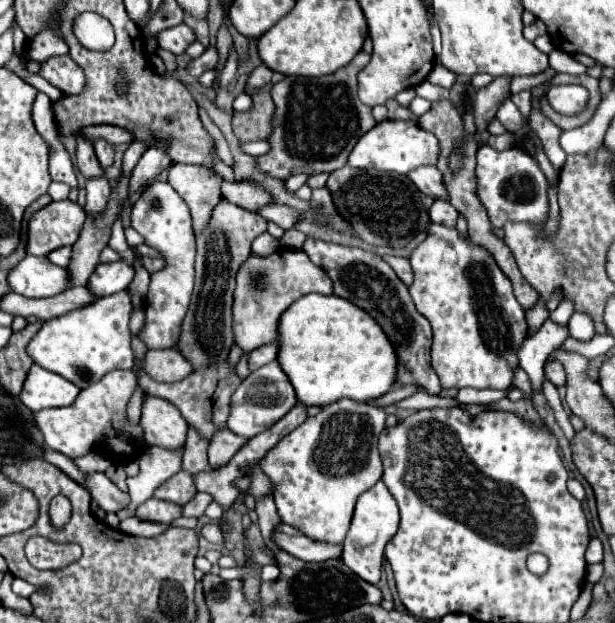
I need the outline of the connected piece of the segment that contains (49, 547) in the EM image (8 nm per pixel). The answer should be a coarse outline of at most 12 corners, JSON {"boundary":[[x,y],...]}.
{"boundary":[[28,540],[25,555],[39,570],[61,569],[80,558],[78,544]]}

